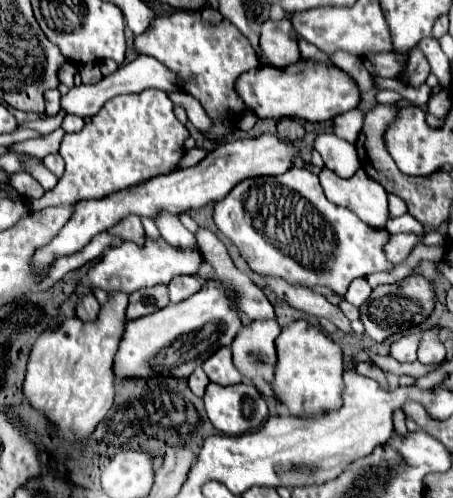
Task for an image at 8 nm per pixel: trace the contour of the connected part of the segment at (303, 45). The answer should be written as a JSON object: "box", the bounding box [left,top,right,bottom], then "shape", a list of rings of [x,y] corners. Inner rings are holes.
{"box":[298,36,330,62],"shape":[[[298,36],[298,46],[300,46],[300,54],[302,58],[310,58],[310,60],[316,60],[316,62],[330,62],[330,58],[320,52],[316,46],[312,46],[310,42],[304,42],[302,36]]]}

